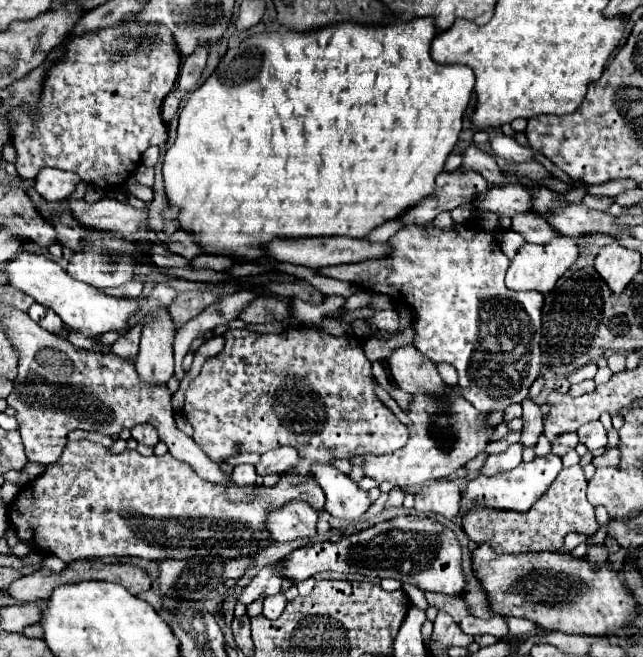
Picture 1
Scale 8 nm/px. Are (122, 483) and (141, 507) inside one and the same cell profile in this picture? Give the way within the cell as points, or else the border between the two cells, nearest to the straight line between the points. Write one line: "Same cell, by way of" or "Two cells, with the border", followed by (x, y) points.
Same cell, by way of (143, 498)

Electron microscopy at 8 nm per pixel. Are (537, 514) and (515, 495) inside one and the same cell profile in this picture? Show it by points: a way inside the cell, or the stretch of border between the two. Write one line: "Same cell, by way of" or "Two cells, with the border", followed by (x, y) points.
Two cells, with the border (477, 504), (487, 505), (491, 508), (526, 512), (532, 505), (535, 505), (535, 502), (538, 502), (538, 499), (548, 490), (548, 487), (556, 478)

